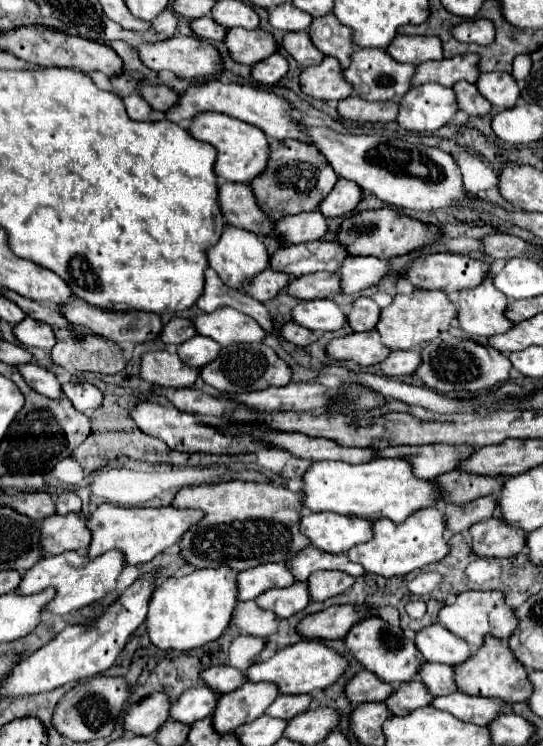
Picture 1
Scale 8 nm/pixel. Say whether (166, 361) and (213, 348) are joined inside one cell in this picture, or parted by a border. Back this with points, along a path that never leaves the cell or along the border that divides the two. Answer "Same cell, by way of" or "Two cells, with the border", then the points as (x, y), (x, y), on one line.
Two cells, with the border (174, 349), (178, 353), (178, 356), (180, 356), (180, 358), (183, 360), (183, 363), (189, 364), (193, 367), (201, 367)

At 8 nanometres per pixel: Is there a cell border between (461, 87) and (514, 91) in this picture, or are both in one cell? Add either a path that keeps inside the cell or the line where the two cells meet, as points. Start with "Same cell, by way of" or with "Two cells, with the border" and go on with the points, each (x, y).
Two cells, with the border (476, 83), (478, 90), (482, 93), (482, 96), (484, 96), (484, 98), (486, 98), (486, 100), (490, 102), (490, 104), (493, 106), (494, 111)

